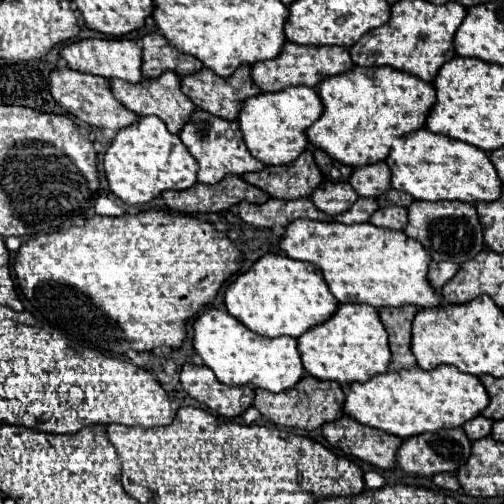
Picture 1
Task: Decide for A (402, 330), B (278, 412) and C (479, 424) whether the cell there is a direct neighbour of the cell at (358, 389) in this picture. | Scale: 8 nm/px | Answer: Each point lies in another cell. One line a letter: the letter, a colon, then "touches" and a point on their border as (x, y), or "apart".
A: touches (402, 368)
B: touches (342, 404)
C: touches (469, 419)

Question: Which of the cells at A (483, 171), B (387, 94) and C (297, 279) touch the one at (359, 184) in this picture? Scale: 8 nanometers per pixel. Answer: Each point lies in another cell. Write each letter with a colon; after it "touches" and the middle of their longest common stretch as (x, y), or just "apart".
A: touches (390, 172)
B: touches (369, 163)
C: apart

